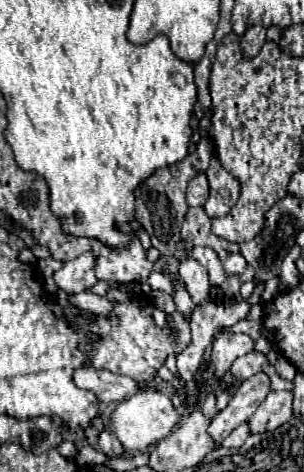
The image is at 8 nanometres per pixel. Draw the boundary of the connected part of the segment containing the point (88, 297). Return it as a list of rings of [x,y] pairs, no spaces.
[[[91,290],[81,292],[81,294],[73,294],[73,296],[69,296],[69,300],[71,300],[75,306],[79,306],[79,308],[83,308],[83,310],[89,310],[89,312],[93,312],[93,314],[97,314],[97,316],[115,318],[115,312],[113,312],[115,304],[113,304],[111,300],[107,300],[107,298],[103,298],[103,296],[93,294]]]

